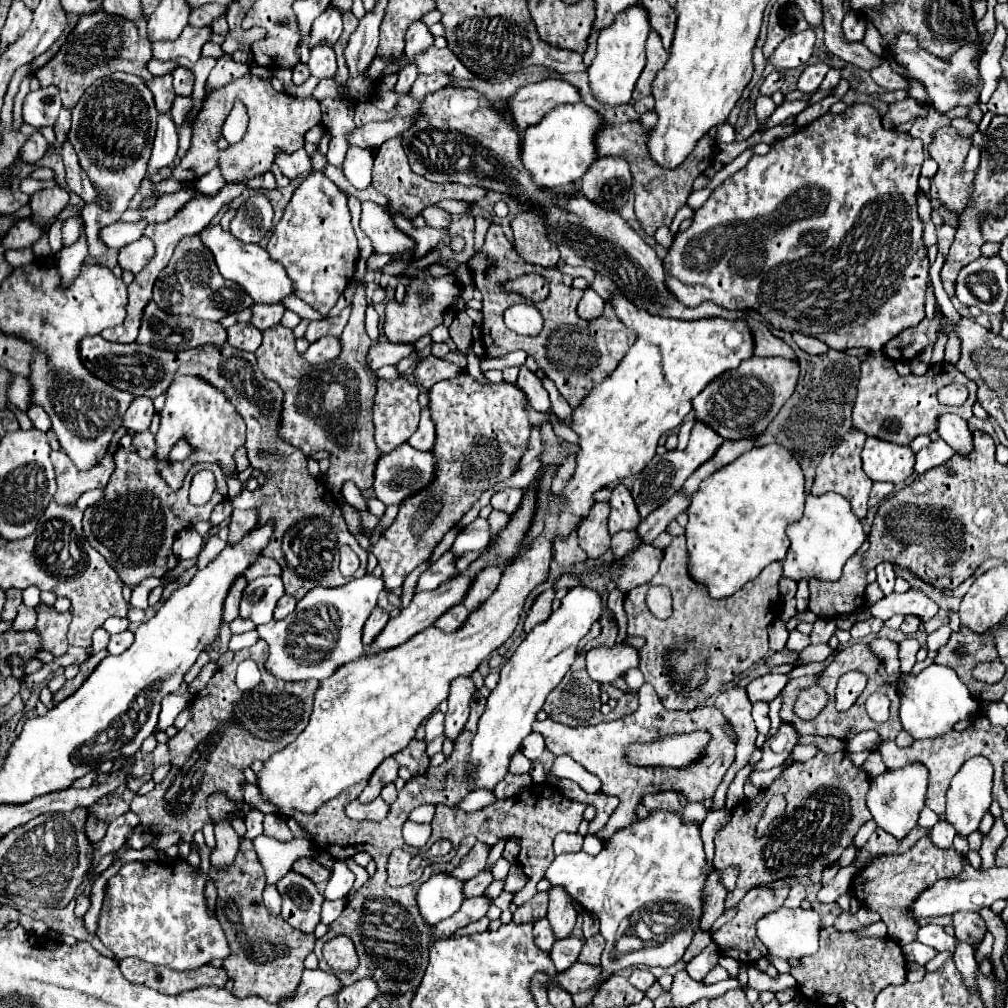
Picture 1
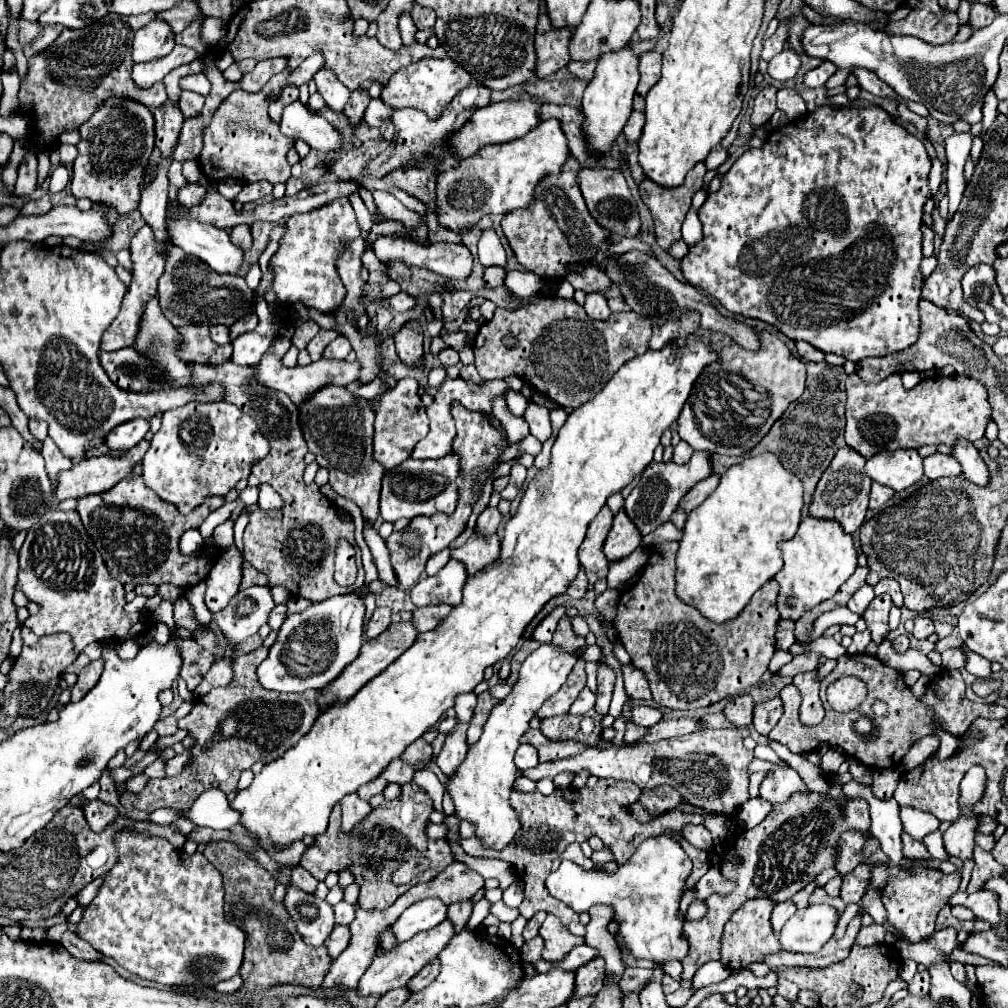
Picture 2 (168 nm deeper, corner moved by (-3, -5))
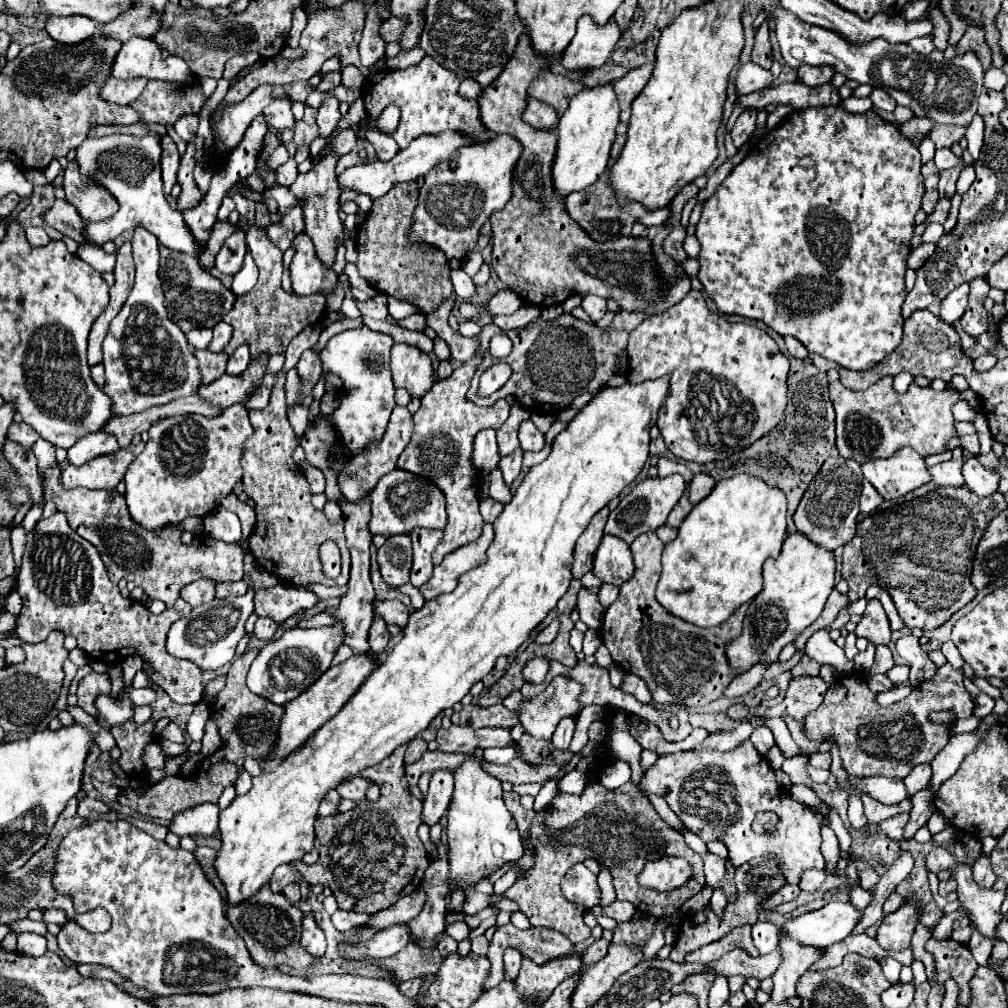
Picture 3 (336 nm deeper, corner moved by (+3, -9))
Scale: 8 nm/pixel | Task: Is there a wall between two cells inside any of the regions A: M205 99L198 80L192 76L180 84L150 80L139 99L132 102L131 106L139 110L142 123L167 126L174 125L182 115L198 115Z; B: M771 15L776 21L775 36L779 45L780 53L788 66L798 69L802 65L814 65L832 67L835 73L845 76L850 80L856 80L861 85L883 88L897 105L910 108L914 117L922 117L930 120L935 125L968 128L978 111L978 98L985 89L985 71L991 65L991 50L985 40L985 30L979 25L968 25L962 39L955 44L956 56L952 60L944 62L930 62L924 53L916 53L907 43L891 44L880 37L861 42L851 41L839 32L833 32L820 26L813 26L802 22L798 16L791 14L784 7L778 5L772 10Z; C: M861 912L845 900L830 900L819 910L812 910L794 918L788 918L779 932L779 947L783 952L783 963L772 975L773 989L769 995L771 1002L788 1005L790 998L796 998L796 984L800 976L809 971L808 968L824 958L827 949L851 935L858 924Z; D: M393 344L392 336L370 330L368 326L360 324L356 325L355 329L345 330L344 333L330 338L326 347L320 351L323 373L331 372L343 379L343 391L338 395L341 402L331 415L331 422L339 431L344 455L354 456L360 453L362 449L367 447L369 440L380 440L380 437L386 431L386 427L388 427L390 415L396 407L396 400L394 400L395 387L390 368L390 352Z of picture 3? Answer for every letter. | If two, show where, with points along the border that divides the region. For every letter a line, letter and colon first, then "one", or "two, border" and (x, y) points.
A: one
B: two, border (957, 54), (972, 48), (978, 54), (984, 71)
C: two, border (782, 930), (782, 934), (786, 938), (826, 949)
D: one

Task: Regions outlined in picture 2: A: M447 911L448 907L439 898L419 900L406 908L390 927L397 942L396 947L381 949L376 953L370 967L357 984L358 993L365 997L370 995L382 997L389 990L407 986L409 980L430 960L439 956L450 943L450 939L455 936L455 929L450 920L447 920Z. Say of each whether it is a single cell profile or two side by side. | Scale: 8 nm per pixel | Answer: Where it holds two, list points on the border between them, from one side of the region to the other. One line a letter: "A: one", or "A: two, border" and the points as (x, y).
A: two, border (446, 920), (444, 919), (430, 929), (420, 931), (408, 939), (397, 943)

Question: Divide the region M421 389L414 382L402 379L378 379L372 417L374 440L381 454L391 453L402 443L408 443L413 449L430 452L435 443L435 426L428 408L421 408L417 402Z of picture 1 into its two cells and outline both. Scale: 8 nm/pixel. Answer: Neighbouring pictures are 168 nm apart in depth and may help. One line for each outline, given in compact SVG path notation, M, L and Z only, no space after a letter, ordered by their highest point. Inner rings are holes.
M378 379L372 417L374 424L374 440L381 454L391 453L397 446L406 443L418 429L422 408L417 402L421 389L414 382L402 379Z
M423 408L420 414L418 429L406 441L413 449L430 452L435 443L435 426L431 420L428 408Z

